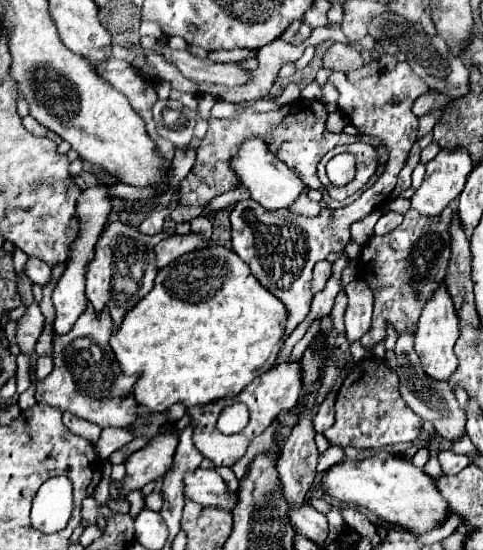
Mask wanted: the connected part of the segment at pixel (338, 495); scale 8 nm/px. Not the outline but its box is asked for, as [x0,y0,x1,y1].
[319,452,447,534]

